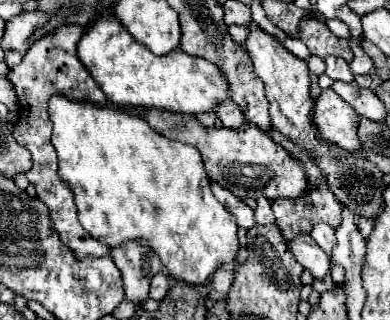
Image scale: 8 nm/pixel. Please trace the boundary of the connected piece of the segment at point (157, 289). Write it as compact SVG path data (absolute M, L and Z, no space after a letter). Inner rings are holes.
M156 273L154 277L152 277L152 281L150 281L150 289L148 289L148 297L150 299L162 299L164 295L166 295L166 291L170 289L170 285L168 285L168 277L164 275L164 273Z

